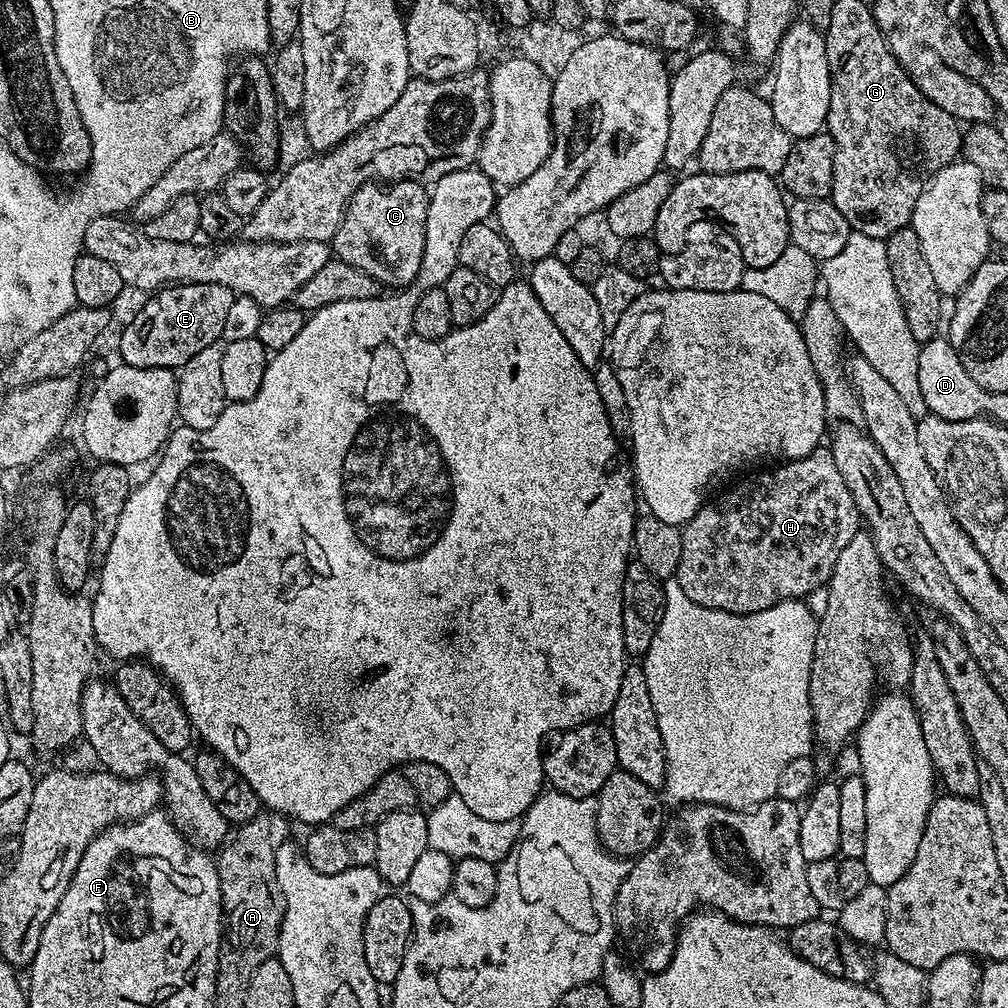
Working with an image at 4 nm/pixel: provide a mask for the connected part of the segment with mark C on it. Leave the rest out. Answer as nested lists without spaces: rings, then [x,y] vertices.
[[[412,178],[387,186],[380,182],[362,185],[350,198],[336,237],[330,241],[335,259],[366,270],[381,286],[405,289],[422,263],[429,193],[427,187],[424,189]]]

